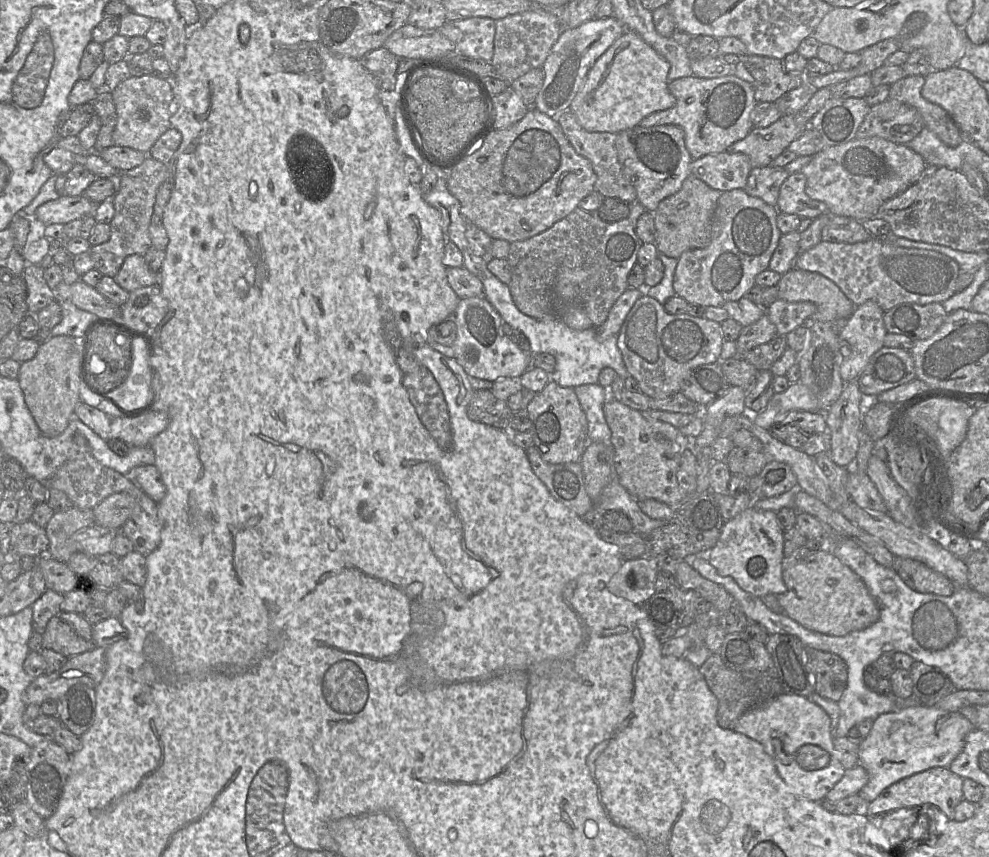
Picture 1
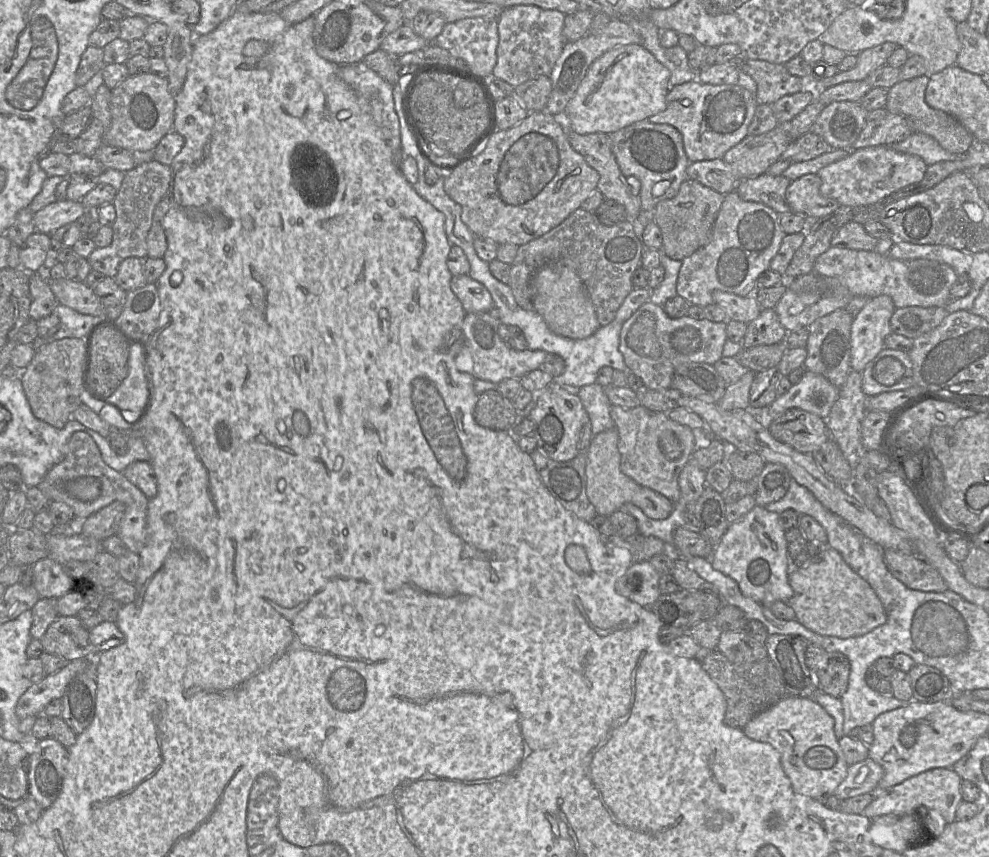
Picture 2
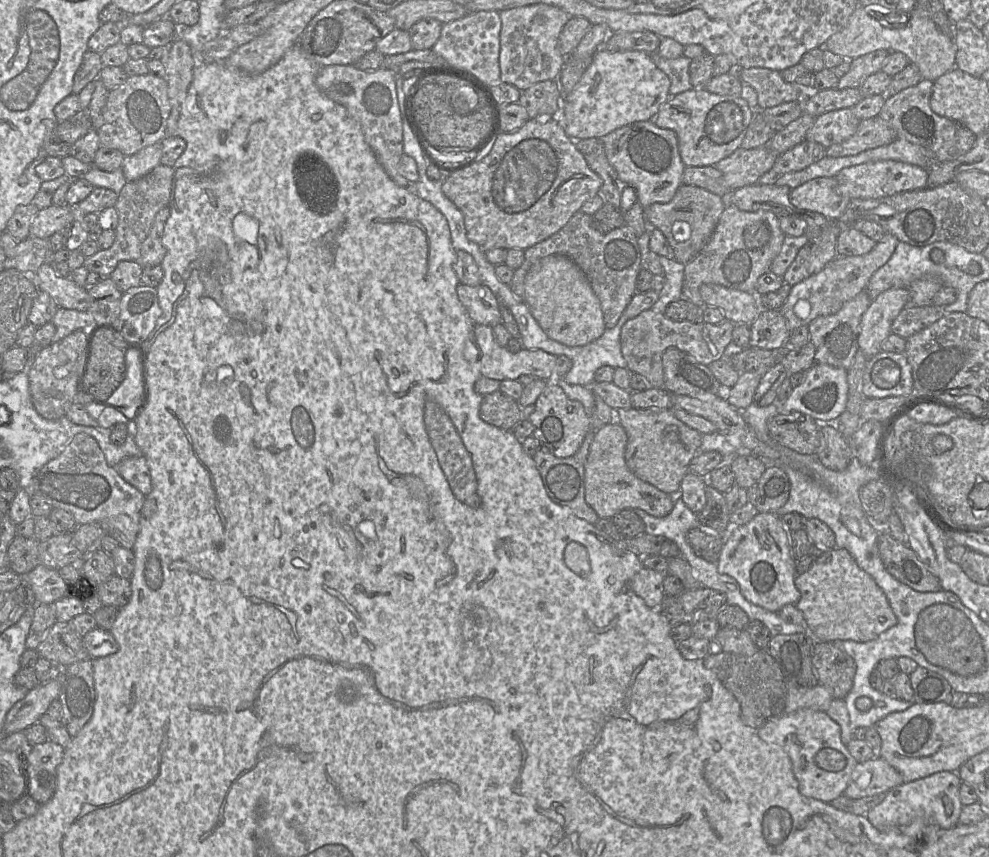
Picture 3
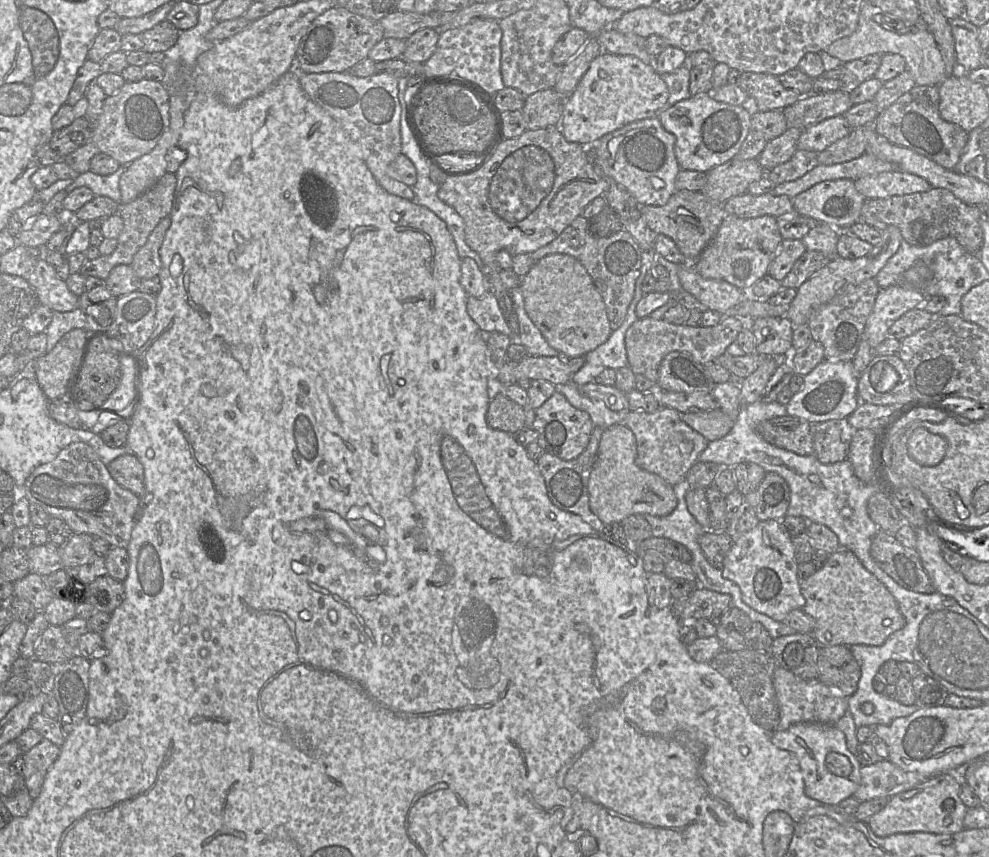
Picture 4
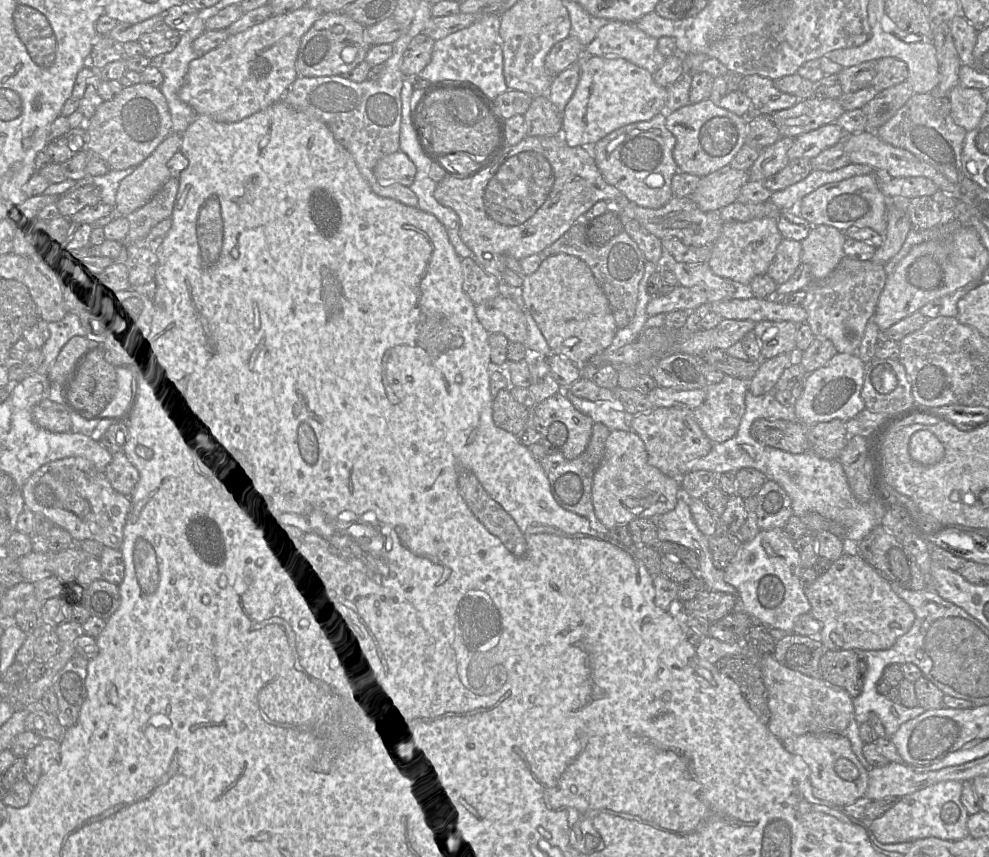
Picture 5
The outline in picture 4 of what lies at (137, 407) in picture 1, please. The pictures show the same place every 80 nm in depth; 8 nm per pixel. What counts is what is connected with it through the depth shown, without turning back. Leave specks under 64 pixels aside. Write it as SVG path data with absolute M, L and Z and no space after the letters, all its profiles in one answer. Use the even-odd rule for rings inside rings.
M137 357L121 359L121 380L109 399L102 405L102 410L112 411L126 419L126 413L138 396L138 362Z

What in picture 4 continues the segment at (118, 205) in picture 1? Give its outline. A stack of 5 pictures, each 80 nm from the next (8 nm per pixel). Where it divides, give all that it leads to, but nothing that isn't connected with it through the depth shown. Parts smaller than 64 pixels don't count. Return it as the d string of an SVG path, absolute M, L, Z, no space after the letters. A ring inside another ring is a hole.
M166 172L159 181L145 193L129 203L120 203L117 213L123 219L123 230L117 238L118 243L116 249L109 255L100 255L98 258L92 260L87 259L79 273L85 277L94 276L105 280L111 270L117 265L131 265L135 254L146 243L156 225L161 219L170 215L173 208L176 186L176 173Z

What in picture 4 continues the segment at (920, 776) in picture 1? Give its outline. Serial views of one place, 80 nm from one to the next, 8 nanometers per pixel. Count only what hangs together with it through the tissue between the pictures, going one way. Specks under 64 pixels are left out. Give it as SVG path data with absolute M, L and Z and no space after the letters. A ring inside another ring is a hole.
M941 773L920 785L892 796L888 804L867 821L874 834L886 837L896 833L927 832L953 834L964 829L967 807L960 799L962 779L956 773Z

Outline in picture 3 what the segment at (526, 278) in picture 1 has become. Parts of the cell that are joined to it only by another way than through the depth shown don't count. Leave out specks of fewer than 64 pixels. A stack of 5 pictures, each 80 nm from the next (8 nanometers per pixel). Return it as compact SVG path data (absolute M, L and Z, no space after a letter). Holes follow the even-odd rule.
M578 211L558 232L524 250L524 261L518 269L514 270L509 286L517 297L524 299L525 279L532 266L548 255L566 256L587 276L594 293L600 300L606 328L613 328L636 294L636 279L641 269L641 254L637 240L638 237L627 225L602 234L593 227L592 216Z

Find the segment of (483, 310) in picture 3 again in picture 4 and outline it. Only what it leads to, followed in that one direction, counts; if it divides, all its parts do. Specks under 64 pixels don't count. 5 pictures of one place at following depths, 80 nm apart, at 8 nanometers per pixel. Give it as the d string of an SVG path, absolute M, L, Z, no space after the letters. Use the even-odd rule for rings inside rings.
M492 291L482 297L468 296L467 312L483 332L500 332L513 337Z

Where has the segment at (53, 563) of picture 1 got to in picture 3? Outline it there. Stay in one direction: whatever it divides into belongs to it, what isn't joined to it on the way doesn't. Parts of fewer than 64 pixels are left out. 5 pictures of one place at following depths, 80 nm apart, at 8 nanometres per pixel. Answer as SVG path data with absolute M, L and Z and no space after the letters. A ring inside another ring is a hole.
M41 563L22 578L32 589L37 604L53 604L70 594L70 586L64 582L58 570Z

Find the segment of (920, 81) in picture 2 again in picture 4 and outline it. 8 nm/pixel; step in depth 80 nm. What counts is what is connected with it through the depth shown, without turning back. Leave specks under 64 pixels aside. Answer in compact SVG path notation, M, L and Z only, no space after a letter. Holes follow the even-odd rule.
M916 85L880 112L873 126L889 142L914 150L940 166L954 170L967 145L969 134L957 124L940 116L939 100L938 86Z

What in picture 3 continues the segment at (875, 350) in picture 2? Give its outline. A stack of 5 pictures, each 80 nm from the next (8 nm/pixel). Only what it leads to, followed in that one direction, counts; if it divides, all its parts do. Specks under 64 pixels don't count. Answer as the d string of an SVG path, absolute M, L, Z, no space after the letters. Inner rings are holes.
M890 288L881 292L869 305L860 321L858 347L867 358L881 351L881 343L890 335L891 324L907 305L907 288Z

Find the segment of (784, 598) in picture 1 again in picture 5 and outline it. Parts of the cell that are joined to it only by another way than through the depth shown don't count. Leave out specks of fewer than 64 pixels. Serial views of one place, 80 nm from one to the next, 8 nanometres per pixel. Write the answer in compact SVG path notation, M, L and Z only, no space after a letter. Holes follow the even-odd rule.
M847 549L847 551L837 560L833 561L828 571L816 578L816 580L804 589L804 593L810 603L809 613L819 621L821 624L821 630L818 638L827 650L885 650L891 648L898 638L906 634L912 627L915 621L915 613L911 606L899 597L891 588L887 579L866 562L856 551L853 549Z

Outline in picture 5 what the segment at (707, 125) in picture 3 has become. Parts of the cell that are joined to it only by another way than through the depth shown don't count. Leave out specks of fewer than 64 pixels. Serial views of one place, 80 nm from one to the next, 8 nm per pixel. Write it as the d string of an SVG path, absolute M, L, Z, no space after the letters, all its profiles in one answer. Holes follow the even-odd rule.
M707 99L669 113L666 118L666 127L676 137L673 158L679 172L702 178L730 165L746 142L748 119Z

